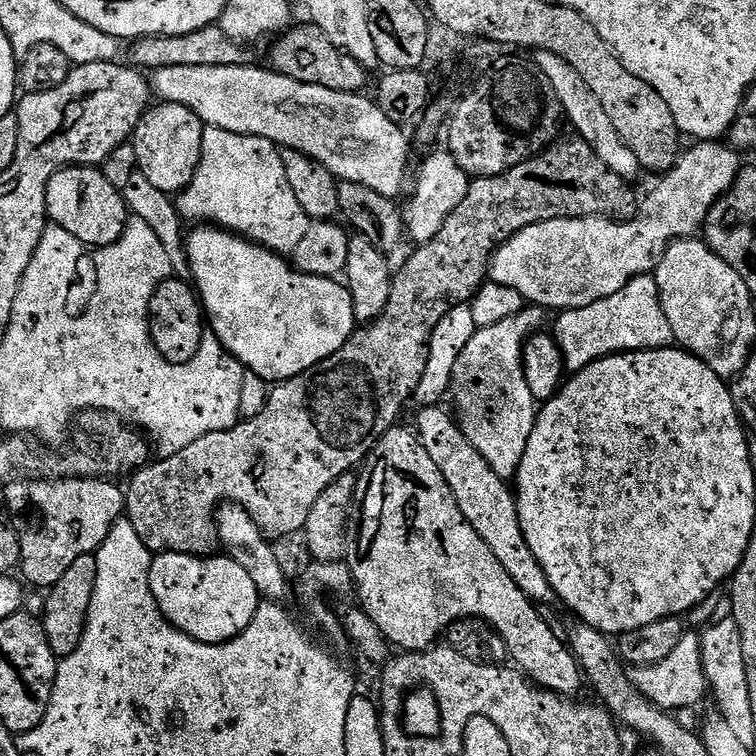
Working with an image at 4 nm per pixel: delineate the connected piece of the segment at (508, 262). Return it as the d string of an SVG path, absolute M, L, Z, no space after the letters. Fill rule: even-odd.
M696 142L693 148L683 153L669 172L648 192L648 197L639 201L636 216L632 220L605 220L602 216L583 216L573 220L543 220L534 226L526 226L497 248L490 265L490 280L493 284L510 286L518 290L529 305L545 310L567 310L590 306L610 294L618 294L626 282L636 276L655 273L656 263L674 240L695 237L703 229L704 220L710 214L714 202L726 194L726 190L739 174L741 153L724 142Z

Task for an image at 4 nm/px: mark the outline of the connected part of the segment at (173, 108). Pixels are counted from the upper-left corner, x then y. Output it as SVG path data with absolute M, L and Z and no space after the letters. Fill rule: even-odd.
M157 103L149 107L132 133L130 143L138 154L138 171L158 189L179 194L190 186L202 158L202 138L206 125L186 106Z

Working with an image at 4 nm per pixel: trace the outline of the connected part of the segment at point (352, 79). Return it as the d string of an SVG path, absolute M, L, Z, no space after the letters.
M304 22L301 28L292 26L283 34L275 37L276 45L272 48L271 67L286 78L294 78L298 82L310 82L310 86L326 86L326 90L342 90L343 92L363 93L364 83L370 76L369 69L362 66L362 62L357 62L350 58L318 26L311 22Z

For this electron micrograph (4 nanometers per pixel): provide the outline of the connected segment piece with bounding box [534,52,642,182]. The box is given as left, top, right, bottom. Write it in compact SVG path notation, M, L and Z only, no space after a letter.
M536 52L534 63L538 70L542 70L542 74L546 74L560 103L561 113L566 117L567 123L568 120L572 123L572 128L576 131L573 133L579 139L586 141L594 150L594 154L598 154L598 158L602 158L602 162L606 162L606 166L610 170L614 170L614 174L618 174L629 182L636 182L636 179L642 176L638 157L634 155L634 150L630 150L630 146L626 146L626 142L622 142L622 134L618 134L614 122L610 122L610 117L602 107L602 102L598 102L594 90L590 90L590 86L586 86L586 82L582 82L578 70L574 70L574 66L570 66L570 62L562 62L562 58L558 58L558 54L549 52Z

